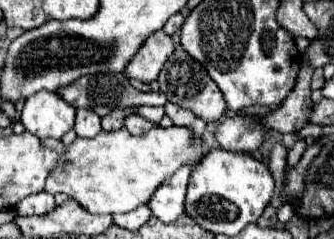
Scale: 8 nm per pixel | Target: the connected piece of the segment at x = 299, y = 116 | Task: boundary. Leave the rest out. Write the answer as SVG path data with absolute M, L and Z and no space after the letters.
M302 64L296 78L296 86L288 94L286 102L282 102L280 108L264 116L264 122L270 126L270 130L298 132L308 124L306 116L314 106L314 102L310 100L310 78L312 78L312 68Z

